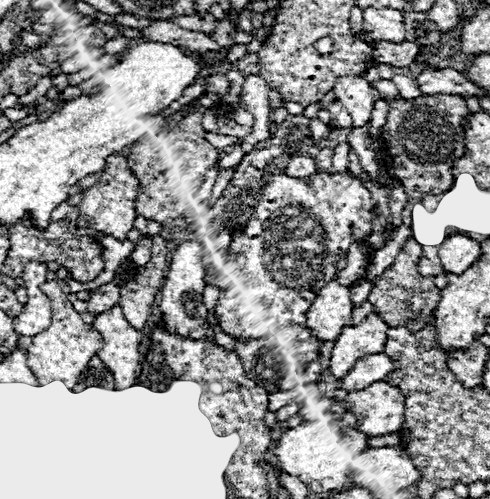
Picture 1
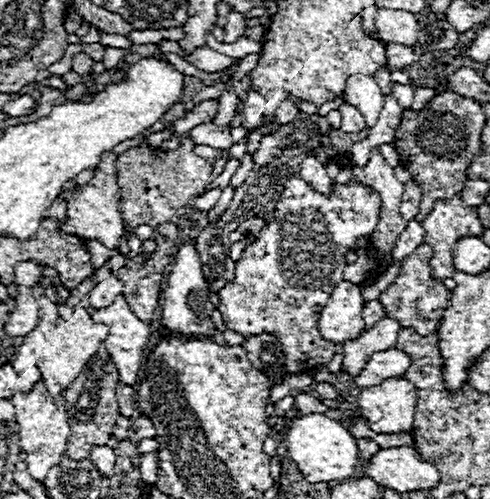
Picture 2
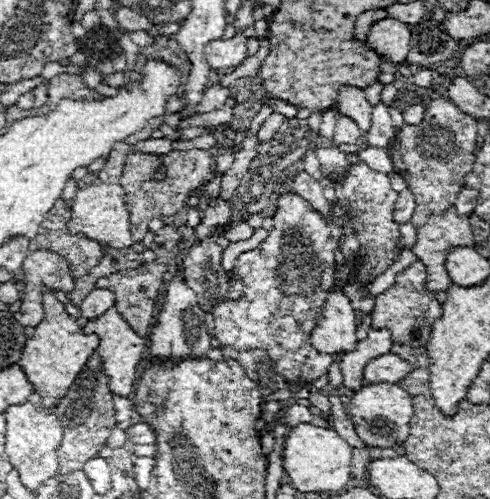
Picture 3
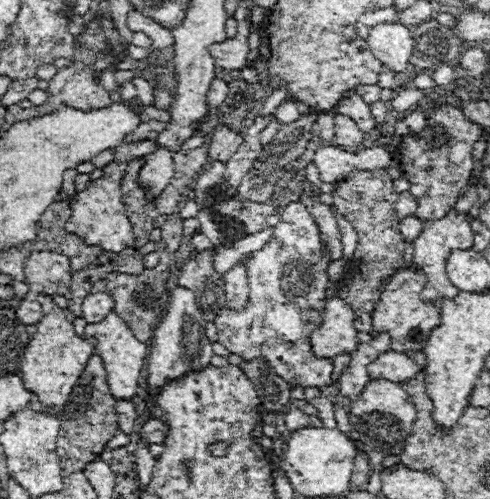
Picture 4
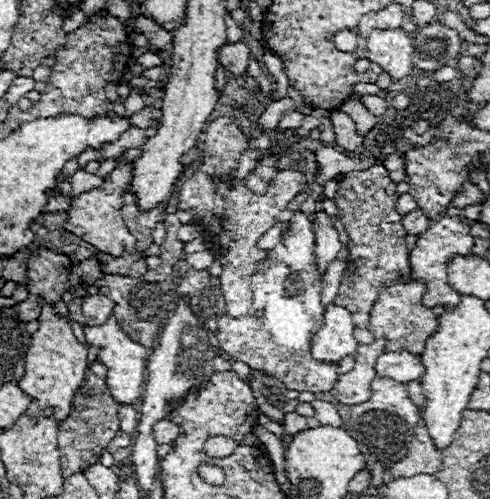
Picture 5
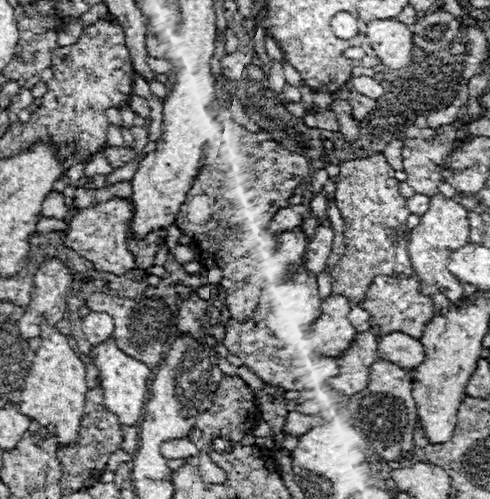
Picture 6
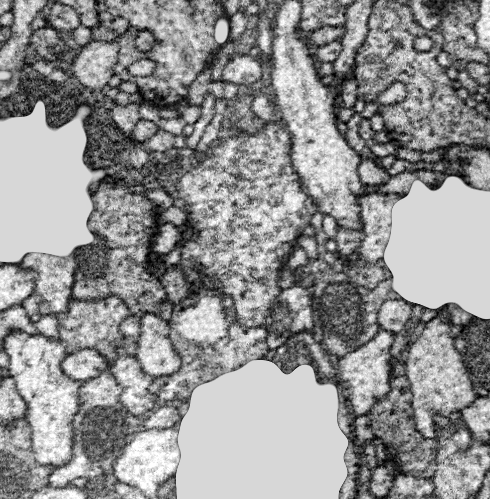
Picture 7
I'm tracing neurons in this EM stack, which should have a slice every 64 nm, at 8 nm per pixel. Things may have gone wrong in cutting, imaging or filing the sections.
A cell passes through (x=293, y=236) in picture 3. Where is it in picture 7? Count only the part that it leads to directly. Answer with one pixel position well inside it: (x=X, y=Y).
(x=216, y=354)

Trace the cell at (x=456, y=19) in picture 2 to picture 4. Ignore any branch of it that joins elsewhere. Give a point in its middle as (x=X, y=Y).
(x=473, y=27)

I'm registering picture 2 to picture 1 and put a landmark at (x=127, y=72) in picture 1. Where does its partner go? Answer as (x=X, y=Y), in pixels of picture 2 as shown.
(x=124, y=85)

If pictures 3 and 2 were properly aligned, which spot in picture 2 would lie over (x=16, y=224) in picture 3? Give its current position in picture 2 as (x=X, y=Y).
(x=8, y=231)

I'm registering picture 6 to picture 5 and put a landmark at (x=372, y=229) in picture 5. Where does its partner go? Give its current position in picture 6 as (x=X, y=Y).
(x=371, y=214)

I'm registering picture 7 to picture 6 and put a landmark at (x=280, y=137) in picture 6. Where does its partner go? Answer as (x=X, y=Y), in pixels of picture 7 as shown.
(x=208, y=152)

